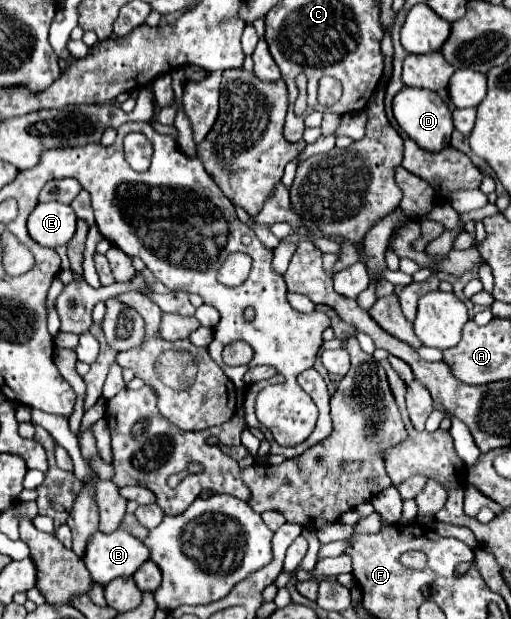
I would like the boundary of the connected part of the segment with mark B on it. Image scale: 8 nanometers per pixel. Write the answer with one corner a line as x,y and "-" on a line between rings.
126,531
94,533
84,555
90,577
108,585
116,577
132,577
150,557
150,549

